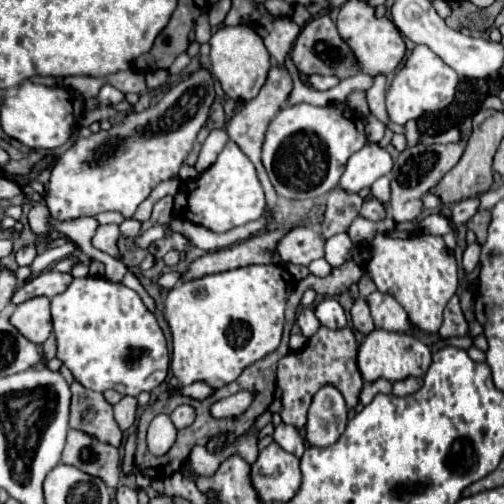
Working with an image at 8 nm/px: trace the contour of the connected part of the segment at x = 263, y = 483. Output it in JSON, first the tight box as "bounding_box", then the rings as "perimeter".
{"bounding_box":[250,442,300,502],"perimeter":[[[276,442],[268,444],[264,450],[260,450],[260,456],[250,466],[250,482],[254,484],[254,490],[258,492],[258,498],[262,502],[288,502],[300,488],[300,468],[298,458],[294,454],[288,454],[282,450]]]}

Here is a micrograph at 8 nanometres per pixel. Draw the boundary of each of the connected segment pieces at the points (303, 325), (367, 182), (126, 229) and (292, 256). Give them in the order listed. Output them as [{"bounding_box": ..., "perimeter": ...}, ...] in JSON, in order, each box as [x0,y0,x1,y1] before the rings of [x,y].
[{"bounding_box":[296,306,320,338],"perimeter":[[[312,306],[304,308],[304,310],[300,312],[300,316],[298,316],[296,322],[298,322],[304,338],[310,338],[310,336],[320,328],[320,322],[318,322],[318,318],[314,316],[314,308],[312,308]]]},{"bounding_box":[338,144,392,194],"perimeter":[[[366,144],[354,156],[350,156],[346,170],[338,182],[338,188],[358,194],[362,188],[372,186],[378,178],[386,176],[392,170],[390,154],[378,144]]]},{"bounding_box":[120,218,142,236],"perimeter":[[[136,218],[124,220],[124,222],[120,224],[122,236],[136,236],[136,234],[140,234],[140,226],[142,226],[142,222],[140,222],[140,220],[136,220]]]},{"bounding_box":[278,226,324,266],"perimeter":[[[298,226],[280,240],[278,254],[284,262],[308,266],[312,260],[324,258],[324,238],[314,226]]]}]

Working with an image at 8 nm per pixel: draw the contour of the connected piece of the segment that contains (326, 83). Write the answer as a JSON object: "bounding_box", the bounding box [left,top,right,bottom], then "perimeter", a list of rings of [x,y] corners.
{"bounding_box":[308,74,340,90],"perimeter":[[[314,74],[314,76],[308,76],[308,82],[316,90],[328,90],[328,88],[336,86],[340,80],[336,76],[320,76],[320,74]]]}

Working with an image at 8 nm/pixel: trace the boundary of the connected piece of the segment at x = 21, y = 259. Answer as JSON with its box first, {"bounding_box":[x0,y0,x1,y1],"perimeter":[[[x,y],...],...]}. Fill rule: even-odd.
{"bounding_box":[16,244,38,266],"perimeter":[[[28,244],[28,246],[22,246],[18,252],[16,252],[16,262],[18,266],[28,266],[32,264],[32,260],[36,258],[38,254],[38,248],[34,244]]]}

